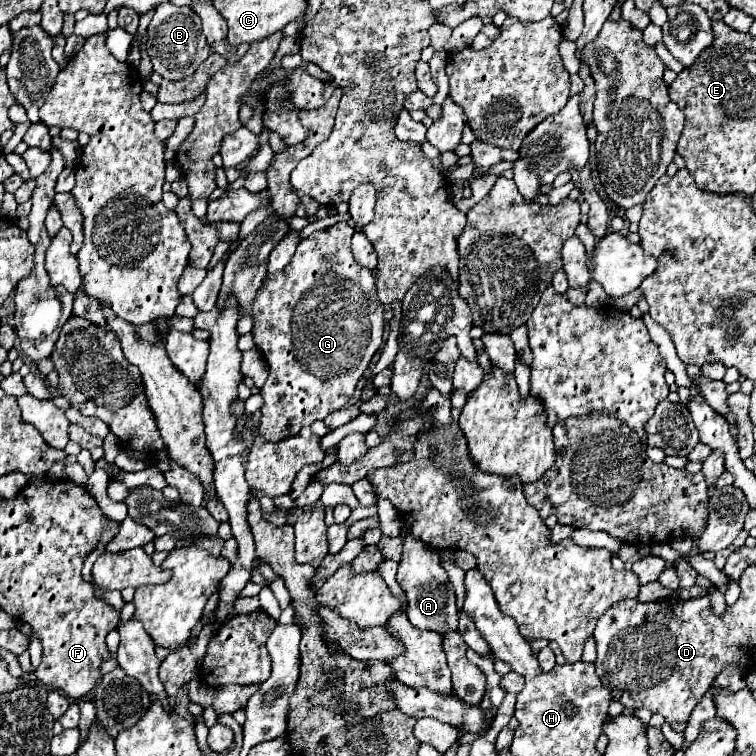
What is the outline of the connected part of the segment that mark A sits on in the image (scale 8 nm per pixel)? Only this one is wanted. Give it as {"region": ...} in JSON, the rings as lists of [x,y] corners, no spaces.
{"region":[[[402,515],[404,527],[400,537],[404,539],[404,553],[402,561],[398,565],[398,575],[396,581],[406,593],[406,615],[410,623],[418,629],[430,629],[436,633],[446,633],[450,629],[458,629],[458,607],[456,607],[456,595],[450,583],[448,573],[440,565],[440,555],[438,551],[426,551],[426,545],[422,541],[416,541],[410,533],[410,517]]]}

